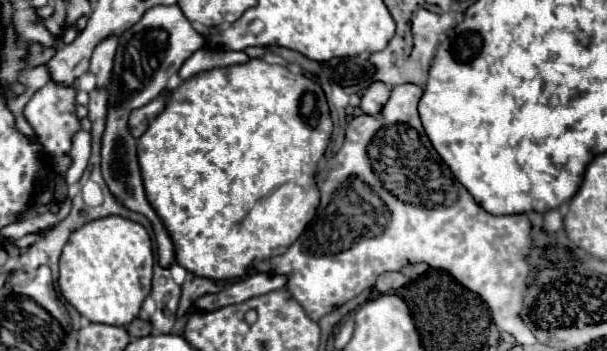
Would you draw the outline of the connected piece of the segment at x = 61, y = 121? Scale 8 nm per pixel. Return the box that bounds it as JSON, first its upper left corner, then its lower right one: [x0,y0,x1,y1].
[24,82,80,158]

